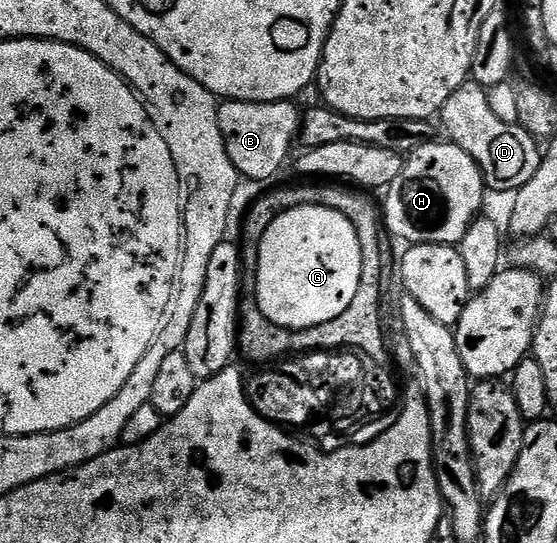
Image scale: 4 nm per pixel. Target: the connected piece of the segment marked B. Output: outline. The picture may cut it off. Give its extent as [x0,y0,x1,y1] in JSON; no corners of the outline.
[218,100,303,181]

